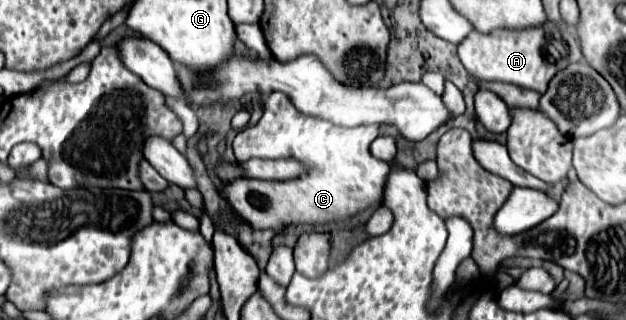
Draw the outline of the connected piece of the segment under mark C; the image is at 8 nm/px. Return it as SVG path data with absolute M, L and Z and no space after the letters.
M270 93L264 101L264 115L262 119L248 129L242 129L232 147L238 161L248 161L252 157L260 159L286 159L294 157L308 165L308 171L300 179L292 181L262 181L262 179L240 179L232 181L226 187L222 187L218 193L220 197L236 209L236 213L246 219L254 229L276 229L282 225L298 225L298 223L328 223L328 221L340 221L346 219L368 205L380 203L386 177L390 173L390 165L386 161L380 161L372 157L370 143L378 137L378 125L360 125L354 129L338 127L330 121L322 121L310 115L300 113L292 101L284 93Z

